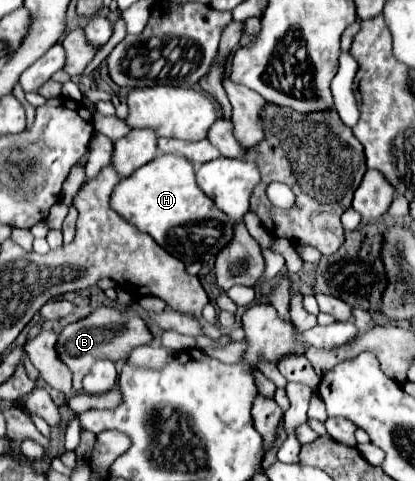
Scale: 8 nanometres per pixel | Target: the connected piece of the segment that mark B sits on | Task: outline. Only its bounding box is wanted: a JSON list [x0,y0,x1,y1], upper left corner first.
[57,306,153,392]

